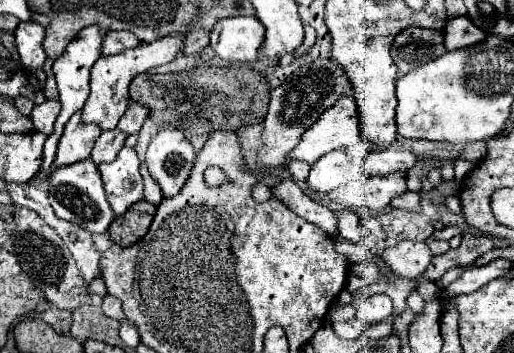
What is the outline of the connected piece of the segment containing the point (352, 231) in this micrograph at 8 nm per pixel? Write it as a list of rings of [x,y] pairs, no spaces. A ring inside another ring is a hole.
[[[335,210],[337,216],[337,232],[349,242],[359,242],[361,240],[361,224],[359,218],[353,210]]]

